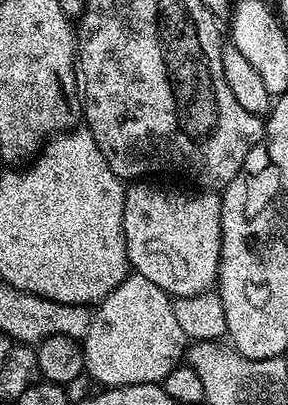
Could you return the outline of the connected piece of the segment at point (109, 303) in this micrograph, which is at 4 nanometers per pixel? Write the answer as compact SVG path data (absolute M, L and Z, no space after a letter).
M131 273L126 279L113 289L105 298L99 300L90 316L87 335L81 340L83 345L83 369L86 378L100 383L100 388L128 387L129 385L149 385L150 383L162 384L165 377L174 367L184 362L189 346L185 332L177 322L177 315L173 306L172 296L161 290L149 277Z

